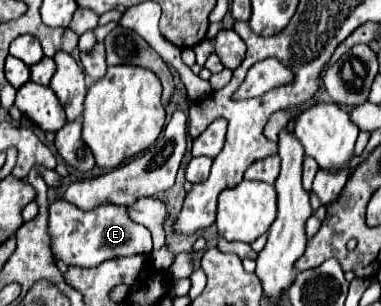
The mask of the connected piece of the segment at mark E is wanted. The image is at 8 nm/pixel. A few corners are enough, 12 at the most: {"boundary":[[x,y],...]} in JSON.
{"boundary":[[50,202],[54,262],[150,256],[150,230],[112,202]]}

